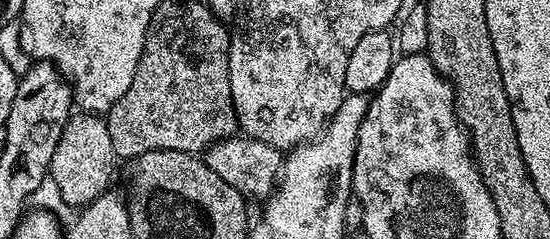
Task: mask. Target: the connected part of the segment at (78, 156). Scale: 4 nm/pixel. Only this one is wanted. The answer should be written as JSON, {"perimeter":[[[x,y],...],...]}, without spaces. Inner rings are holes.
{"perimeter":[[[100,114],[69,115],[62,138],[58,138],[50,169],[50,180],[56,183],[57,194],[75,210],[93,204],[103,192],[109,191],[115,164],[118,164],[118,157],[110,143],[107,119]]]}

